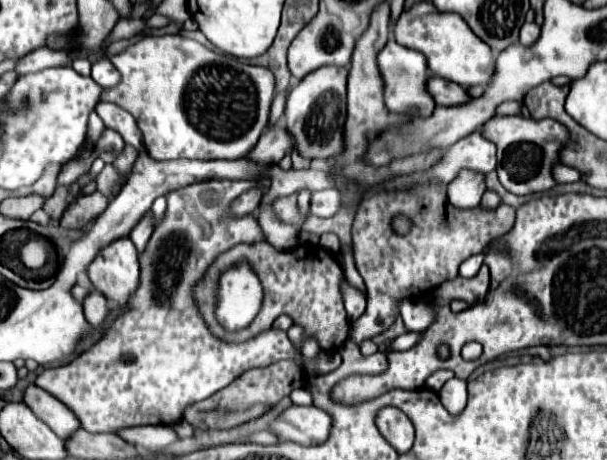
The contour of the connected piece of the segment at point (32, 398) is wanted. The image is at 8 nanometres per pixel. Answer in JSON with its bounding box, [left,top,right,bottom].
[24,385,82,441]

